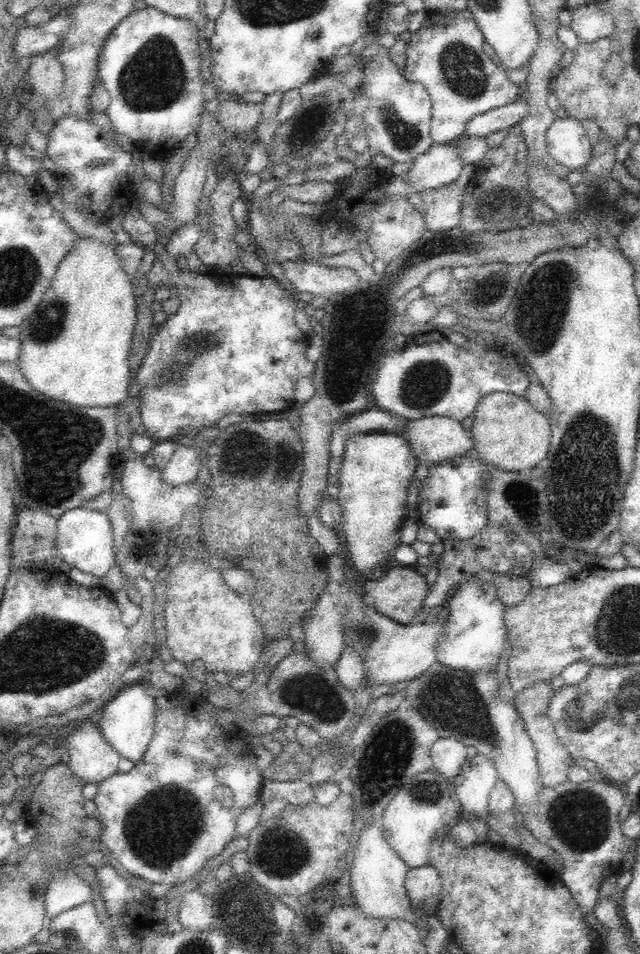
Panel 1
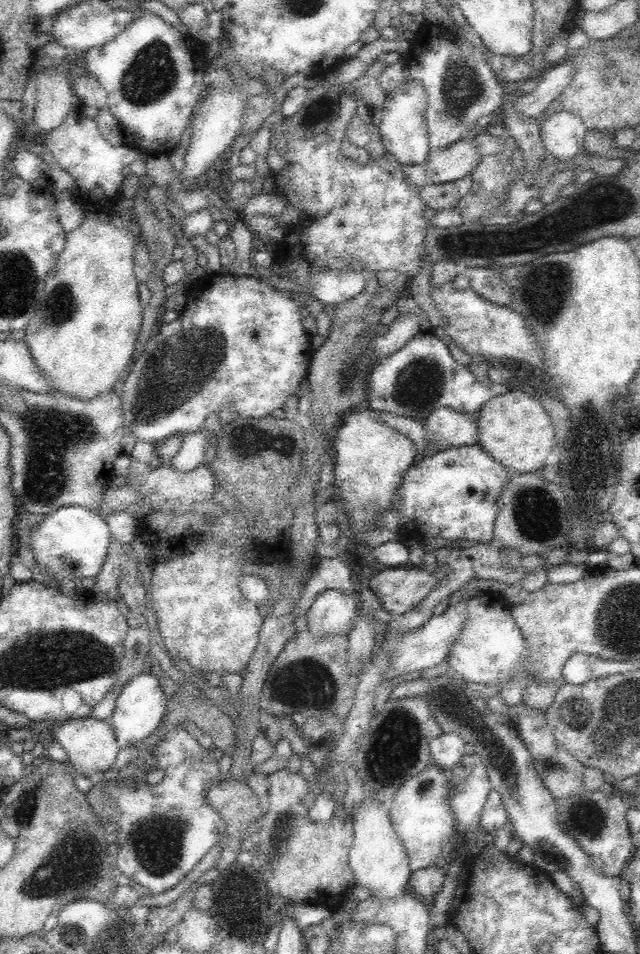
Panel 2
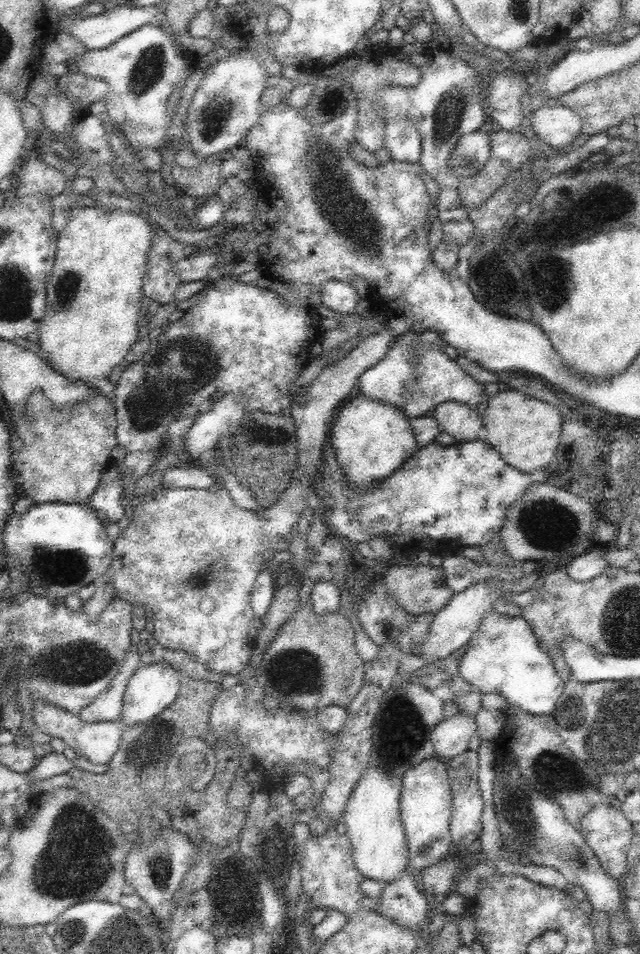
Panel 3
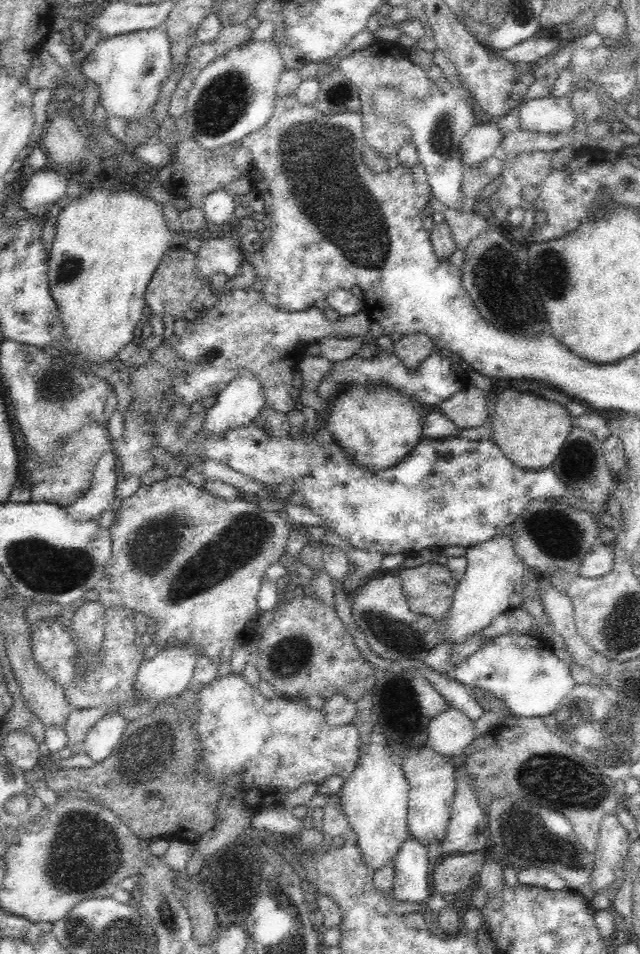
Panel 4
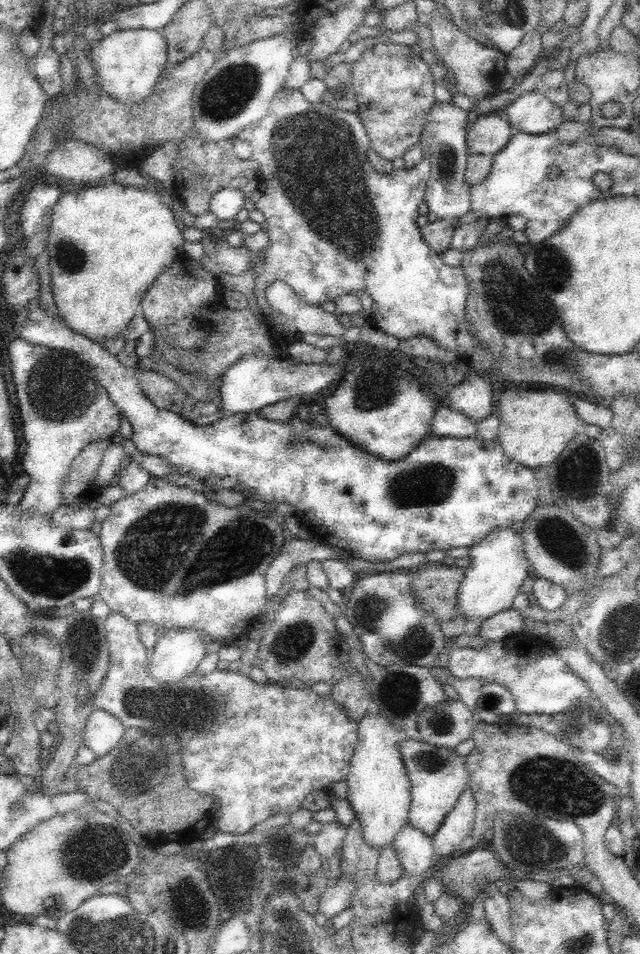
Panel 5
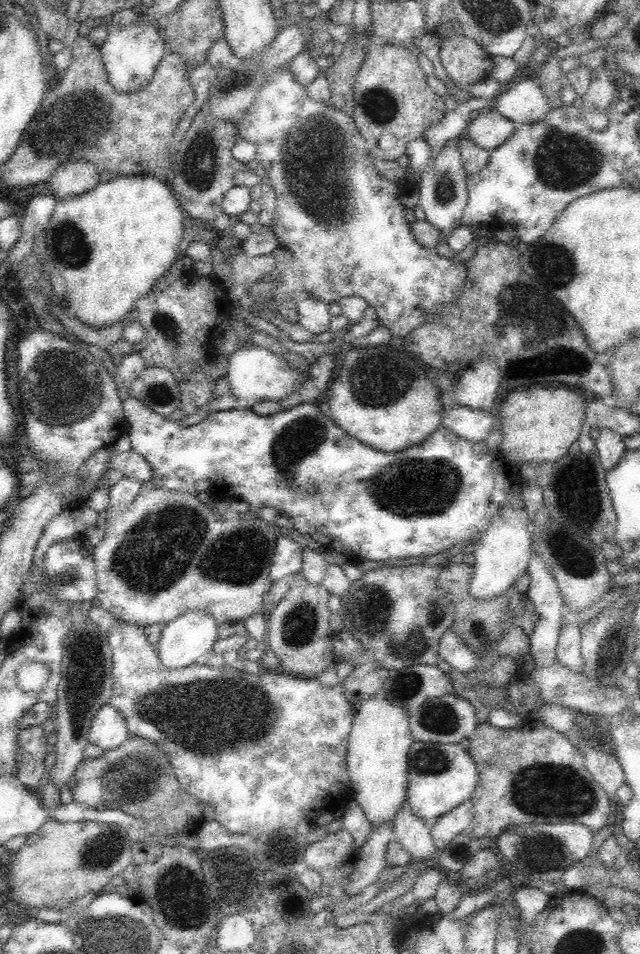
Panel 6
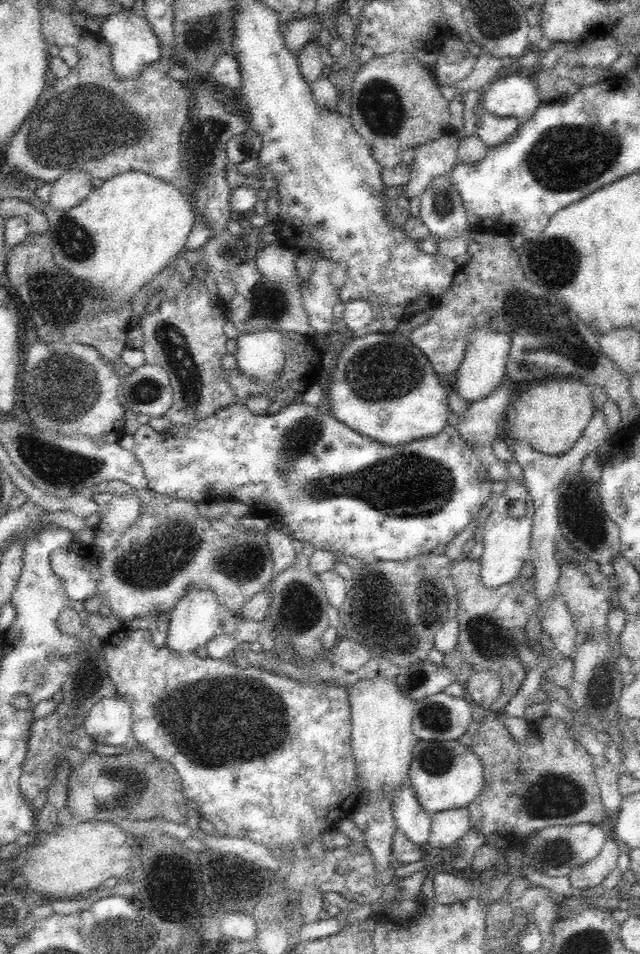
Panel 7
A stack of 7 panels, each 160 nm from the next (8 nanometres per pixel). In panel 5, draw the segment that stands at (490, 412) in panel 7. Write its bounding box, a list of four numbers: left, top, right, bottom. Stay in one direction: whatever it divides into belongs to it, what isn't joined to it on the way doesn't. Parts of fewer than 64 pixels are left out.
[432,406,478,437]

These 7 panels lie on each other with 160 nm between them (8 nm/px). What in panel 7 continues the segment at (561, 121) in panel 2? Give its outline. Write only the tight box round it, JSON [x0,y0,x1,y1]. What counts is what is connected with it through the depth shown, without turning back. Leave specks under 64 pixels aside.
[482,75,542,118]

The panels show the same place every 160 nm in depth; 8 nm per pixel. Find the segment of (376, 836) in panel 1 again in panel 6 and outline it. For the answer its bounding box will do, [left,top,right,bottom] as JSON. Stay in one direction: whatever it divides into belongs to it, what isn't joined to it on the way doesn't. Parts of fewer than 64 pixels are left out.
[347,696,413,825]

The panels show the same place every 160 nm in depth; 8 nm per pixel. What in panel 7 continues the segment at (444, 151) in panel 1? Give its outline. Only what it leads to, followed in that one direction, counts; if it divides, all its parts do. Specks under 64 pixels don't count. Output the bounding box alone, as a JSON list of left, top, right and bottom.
[474,111,520,148]

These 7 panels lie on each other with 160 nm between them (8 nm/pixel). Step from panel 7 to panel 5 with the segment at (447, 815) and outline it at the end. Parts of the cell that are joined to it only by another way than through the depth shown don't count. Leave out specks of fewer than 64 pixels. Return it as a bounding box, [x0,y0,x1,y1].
[431,785,485,858]

